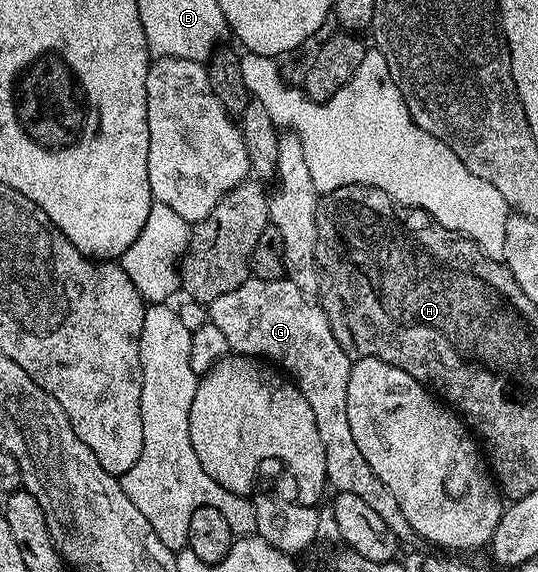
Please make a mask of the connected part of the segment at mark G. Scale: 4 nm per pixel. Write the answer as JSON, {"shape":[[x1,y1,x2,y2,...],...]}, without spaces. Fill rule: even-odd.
{"shape":[[251,277,245,283,241,283,241,287,237,287,233,291,225,291,225,295,217,295,217,299,210,301,209,319,225,335,225,340,229,343,232,354,266,359,272,366,278,367,282,370,282,372,290,378,293,384,299,388,301,395,305,395,305,403,309,403,309,407,313,407,313,420,317,423,317,432,321,435,321,444,325,450,325,471,327,472,328,486,330,486,336,494,349,492,350,494,357,495,363,502,366,502,366,505,370,506,370,510,372,510,374,514,378,514,379,518,382,518,382,522,389,527,393,535,397,537,400,542,405,543,405,541,409,539,412,540,413,534,411,528,405,519,405,515,401,511,401,507,397,503,397,499,393,499,393,491,389,491,385,487,385,483,381,483,381,479,377,479,377,475,373,475,373,467,369,467,369,463,365,463,365,455,361,455,357,443,353,440,353,431,349,428,349,407,347,406,347,384,349,383,349,371,353,364,353,357,352,354,347,352,344,345,337,343,337,339,329,327,329,319,325,316,323,310,319,308,318,304,316,304,312,298,305,296,301,291,301,287,297,287,297,283,293,283,286,279,280,279,278,281,262,281,256,277]]}

